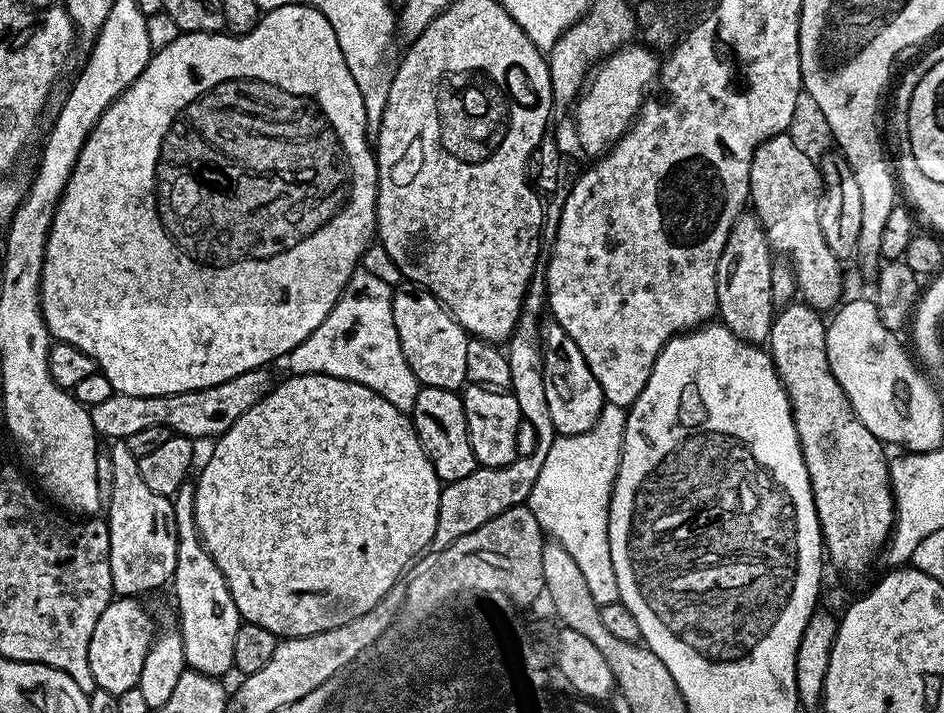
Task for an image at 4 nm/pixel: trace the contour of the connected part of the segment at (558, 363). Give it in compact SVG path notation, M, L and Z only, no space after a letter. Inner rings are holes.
M554 322L543 325L542 347L547 405L557 433L573 436L590 430L590 426L598 422L606 401L602 386L598 386L594 374L590 374L590 366L586 366L586 358L582 358L582 350L578 350L566 330Z

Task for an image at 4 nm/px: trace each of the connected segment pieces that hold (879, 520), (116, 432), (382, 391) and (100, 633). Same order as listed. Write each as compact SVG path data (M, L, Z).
M793 302L790 306L779 309L775 313L775 320L772 323L771 344L770 355L772 366L780 376L780 381L783 382L784 389L788 392L788 401L792 404L794 426L800 439L802 458L806 462L806 470L810 478L812 497L814 498L814 506L816 507L818 522L820 523L820 532L824 535L827 559L830 561L830 564L832 559L833 566L841 568L844 572L864 572L871 566L872 560L874 564L874 561L879 557L884 545L888 542L889 536L892 534L892 529L896 522L896 499L892 497L892 473L890 471L889 457L884 457L884 451L886 451L885 445L874 434L870 434L870 430L866 430L866 426L856 417L847 394L842 390L842 386L838 386L838 378L834 378L834 374L830 370L830 362L826 358L826 324L822 319L821 313L803 302Z
M267 367L255 368L246 374L238 374L234 379L222 382L218 386L199 388L178 394L162 394L161 396L131 396L117 392L106 402L98 402L98 406L90 409L92 425L97 437L109 436L109 441L124 442L128 436L151 427L166 427L175 435L186 436L193 442L204 440L207 436L219 438L250 406L258 401L274 387L274 379Z
M364 266L357 267L338 302L334 302L334 310L326 314L322 326L318 326L306 342L298 342L298 346L288 353L287 371L294 376L322 374L358 382L386 398L386 402L399 412L411 413L414 398L418 398L422 385L414 370L410 370L406 354L402 354L402 342L398 342L393 291L393 285L388 285L378 273L367 272Z
M136 598L113 599L106 610L102 610L102 618L94 622L94 634L90 634L90 674L94 674L97 688L110 690L115 696L139 685L142 662L146 662L146 654L154 639L152 620L140 603Z

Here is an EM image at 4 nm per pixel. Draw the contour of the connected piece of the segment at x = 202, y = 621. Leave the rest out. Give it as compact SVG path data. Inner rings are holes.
M186 482L172 500L176 519L176 565L170 588L176 591L176 608L180 611L178 631L185 665L194 672L224 678L227 672L233 671L234 637L242 621L222 570L218 570L214 558L204 548L194 514L195 497L195 483Z

